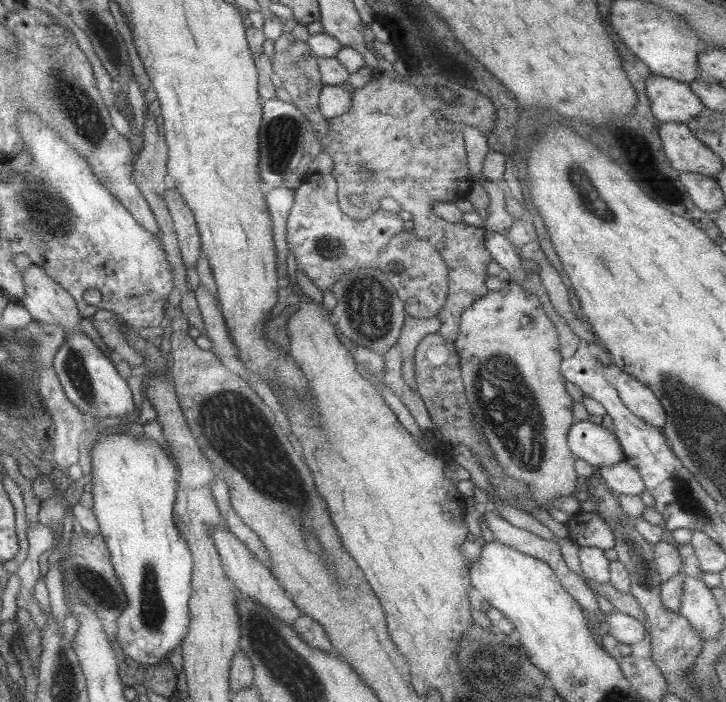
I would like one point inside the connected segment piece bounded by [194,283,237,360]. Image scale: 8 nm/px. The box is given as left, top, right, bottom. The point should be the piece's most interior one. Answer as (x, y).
(217, 334)

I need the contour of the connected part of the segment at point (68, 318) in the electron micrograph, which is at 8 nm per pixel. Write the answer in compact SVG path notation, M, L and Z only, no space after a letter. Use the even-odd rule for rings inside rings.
M31 264L28 268L21 270L21 273L24 284L24 295L21 303L31 319L37 323L59 324L61 328L65 328L64 338L69 338L73 334L81 334L78 326L79 322L85 320L85 318L81 317L81 314L77 311L74 298L37 265Z

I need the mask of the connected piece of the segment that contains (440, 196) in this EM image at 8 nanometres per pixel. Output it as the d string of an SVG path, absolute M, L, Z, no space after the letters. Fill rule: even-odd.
M412 72L402 81L386 77L383 74L373 73L373 78L361 88L354 89L351 94L351 106L345 114L326 120L329 132L320 136L320 150L330 156L332 169L330 175L336 180L336 195L340 209L353 220L366 219L378 207L378 202L383 197L389 197L400 205L401 214L411 218L412 232L417 238L428 240L440 254L447 267L448 291L443 306L439 308L434 318L441 322L439 330L435 332L445 341L453 343L458 336L460 316L465 308L469 308L472 302L485 296L488 291L484 285L487 277L487 263L492 260L489 251L484 245L484 230L481 234L473 234L473 226L461 223L449 223L449 232L445 230L448 222L437 222L440 218L433 214L431 205L436 202L455 203L458 199L465 199L470 191L475 178L468 169L466 150L464 149L463 133L443 134L437 129L439 120L447 120L451 123L465 123L471 128L477 128L483 136L487 136L493 130L493 116L495 108L493 104L481 96L475 90L469 88L457 88L457 84L445 80L443 76L425 76ZM441 86L453 92L453 102L449 104L443 101ZM348 195L361 196L364 203L361 207L355 207L348 201Z

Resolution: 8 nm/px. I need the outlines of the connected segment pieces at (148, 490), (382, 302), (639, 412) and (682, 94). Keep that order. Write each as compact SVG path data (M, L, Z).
M103 427L97 435L96 439L89 450L89 462L90 462L90 474L91 474L91 494L92 494L92 512L96 518L98 524L98 532L103 537L104 543L110 552L110 559L113 570L122 584L123 592L125 592L125 598L127 603L125 608L121 611L121 614L117 617L117 640L120 644L121 650L127 657L133 659L135 663L144 665L154 665L161 659L165 659L169 651L175 648L179 648L187 627L189 624L188 613L188 600L191 595L190 574L192 569L192 558L190 550L185 540L183 540L175 528L174 518L172 515L172 506L175 504L176 490L178 487L178 472L175 471L171 460L165 456L163 448L157 444L157 442L145 435L138 437L137 435L128 434L127 431L123 432L121 427L111 428Z
M360 266L344 272L330 291L336 298L331 316L344 337L379 355L383 355L391 346L396 347L397 338L403 328L404 307L390 280L379 269Z
M625 372L615 376L613 386L621 402L631 414L661 429L666 414L653 391Z
M655 74L645 79L644 95L649 99L651 114L661 123L686 124L704 107L687 83Z

